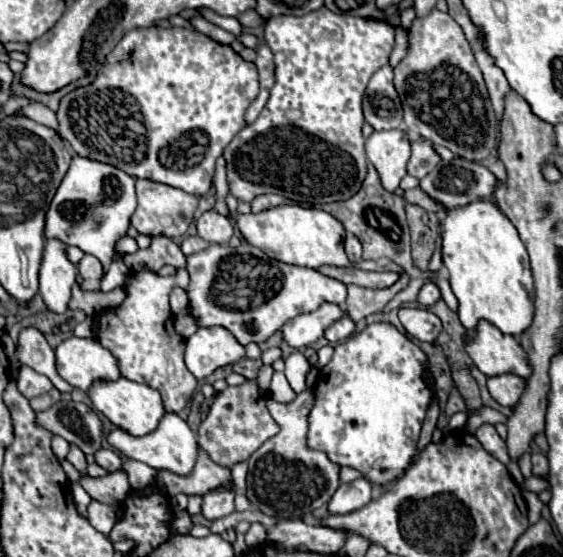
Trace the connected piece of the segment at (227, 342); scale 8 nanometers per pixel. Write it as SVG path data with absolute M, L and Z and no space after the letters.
M201 327L187 339L185 365L199 381L243 357L245 347L225 327Z

